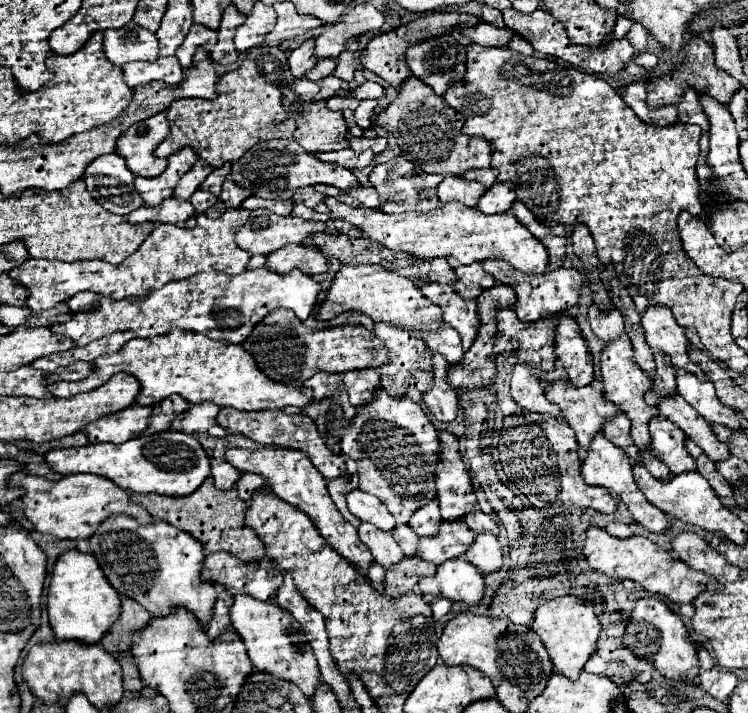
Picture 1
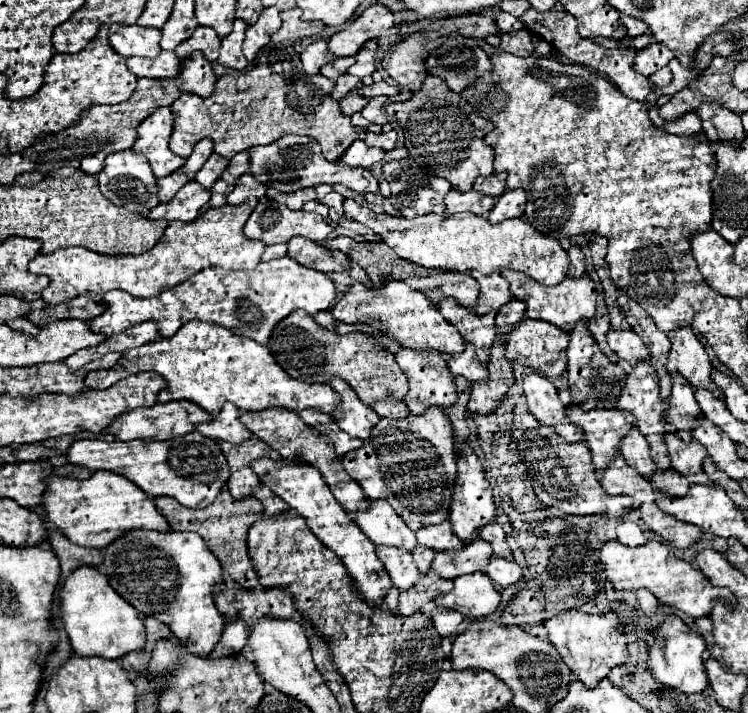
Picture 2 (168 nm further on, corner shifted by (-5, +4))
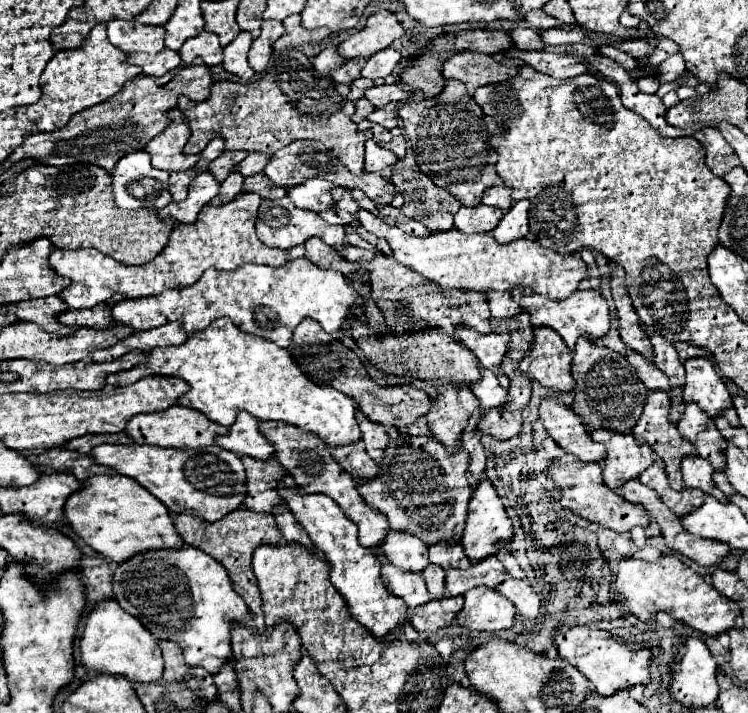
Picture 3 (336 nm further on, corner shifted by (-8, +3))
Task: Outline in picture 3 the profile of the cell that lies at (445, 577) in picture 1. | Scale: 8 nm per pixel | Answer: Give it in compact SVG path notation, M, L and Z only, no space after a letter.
M480 585L464 593L464 607L458 611L456 621L476 631L498 631L512 627L514 615L516 607L506 597L500 597L496 589Z

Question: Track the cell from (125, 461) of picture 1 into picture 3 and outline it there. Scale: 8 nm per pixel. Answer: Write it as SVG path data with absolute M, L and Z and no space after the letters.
M96 445L92 459L98 465L108 465L120 475L132 477L156 499L160 499L172 513L198 511L204 521L218 521L232 509L238 509L246 493L244 465L238 455L208 445L204 449L164 449L154 445Z

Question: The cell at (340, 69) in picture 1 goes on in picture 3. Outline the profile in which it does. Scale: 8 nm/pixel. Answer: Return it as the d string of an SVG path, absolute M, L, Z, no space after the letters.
M382 49L382 51L378 51L378 53L374 53L368 61L366 61L366 65L362 67L362 77L368 77L368 79L378 79L378 77L388 77L392 71L394 71L394 67L396 67L396 63L402 59L402 55L398 53L398 51L394 51L394 49Z

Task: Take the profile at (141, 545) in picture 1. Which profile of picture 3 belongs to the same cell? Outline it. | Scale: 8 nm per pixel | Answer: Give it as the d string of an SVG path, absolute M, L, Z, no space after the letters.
M190 545L180 549L152 549L130 557L116 567L112 585L114 597L124 611L134 615L156 639L170 639L178 643L186 657L186 663L192 667L204 667L208 673L216 673L232 657L230 625L238 621L254 627L252 615L242 597L230 585L226 569L216 559Z

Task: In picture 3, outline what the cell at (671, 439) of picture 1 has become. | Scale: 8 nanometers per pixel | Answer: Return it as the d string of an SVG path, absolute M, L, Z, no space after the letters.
M686 455L682 459L682 477L684 477L686 487L698 487L706 495L712 495L720 501L726 501L724 493L716 489L714 481L712 481L712 473L714 473L714 467L698 455Z

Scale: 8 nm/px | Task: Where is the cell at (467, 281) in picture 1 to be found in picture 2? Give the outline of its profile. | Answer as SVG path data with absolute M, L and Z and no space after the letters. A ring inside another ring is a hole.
M500 274L482 275L477 280L481 298L479 298L479 304L477 304L475 312L479 316L489 314L489 312L497 312L501 306L513 299L511 292L509 292L509 283L503 280ZM487 296L491 296L491 298L487 298Z

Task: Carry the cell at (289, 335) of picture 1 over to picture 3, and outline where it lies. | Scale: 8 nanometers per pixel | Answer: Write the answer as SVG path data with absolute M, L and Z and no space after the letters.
M304 319L292 335L290 353L296 357L296 365L300 371L316 385L330 385L352 399L356 399L360 411L368 415L370 421L384 423L384 425L410 425L416 421L416 417L428 413L428 395L422 389L416 389L412 383L406 385L386 385L380 387L366 371L364 363L354 355L352 349L344 347L338 339L334 339L330 333L324 333L318 321Z

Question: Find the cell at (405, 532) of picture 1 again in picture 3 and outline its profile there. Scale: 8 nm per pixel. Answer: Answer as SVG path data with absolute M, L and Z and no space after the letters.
M432 563L422 571L422 577L424 577L426 585L428 585L428 591L430 591L432 599L444 597L444 593L446 593L444 575L446 575L446 571L442 571L438 565L432 565Z

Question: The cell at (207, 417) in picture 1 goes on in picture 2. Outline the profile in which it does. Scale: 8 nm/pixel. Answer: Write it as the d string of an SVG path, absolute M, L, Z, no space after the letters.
M225 404L223 410L219 412L219 416L215 416L211 422L197 424L197 432L201 432L207 438L213 438L213 440L241 444L241 442L253 438L253 434L249 432L249 428L245 428L245 424L241 424L239 416L241 416L241 410L235 404Z

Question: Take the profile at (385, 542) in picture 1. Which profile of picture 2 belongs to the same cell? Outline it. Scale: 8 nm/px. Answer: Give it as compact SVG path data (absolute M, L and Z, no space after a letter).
M379 546L377 556L383 562L383 566L397 590L405 590L405 588L411 588L413 584L417 584L419 570L409 552L403 552L403 550L391 548L391 546Z

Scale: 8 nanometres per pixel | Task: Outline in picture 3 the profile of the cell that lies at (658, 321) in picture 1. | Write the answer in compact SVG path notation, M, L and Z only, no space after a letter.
M692 357L684 361L686 385L682 387L684 401L696 401L710 417L722 415L724 409L732 407L730 393L714 371L714 365L706 357Z

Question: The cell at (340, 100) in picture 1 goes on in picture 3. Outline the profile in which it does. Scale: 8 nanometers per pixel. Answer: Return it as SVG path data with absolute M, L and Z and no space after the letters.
M362 97L362 99L356 101L356 113L352 115L352 121L354 121L354 123L360 123L360 121L366 119L372 111L374 111L374 105L372 105L368 99Z

